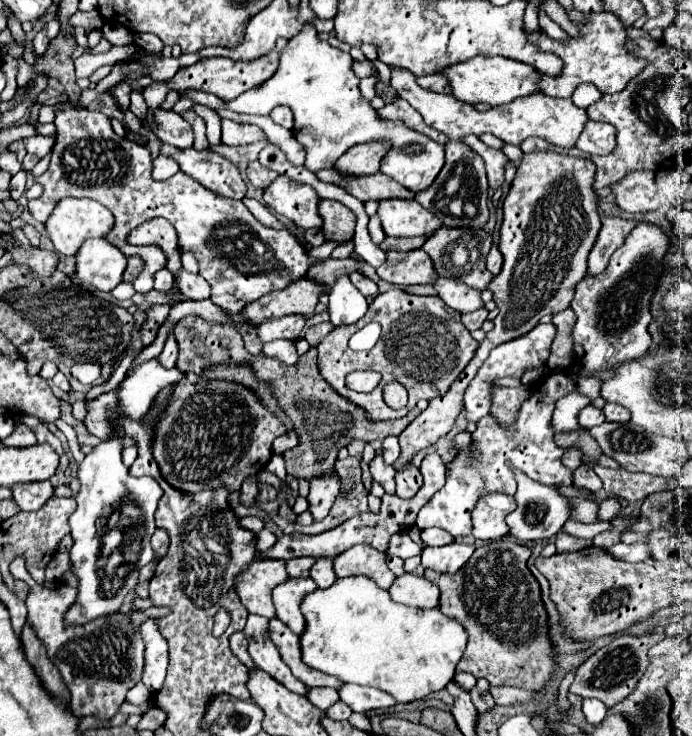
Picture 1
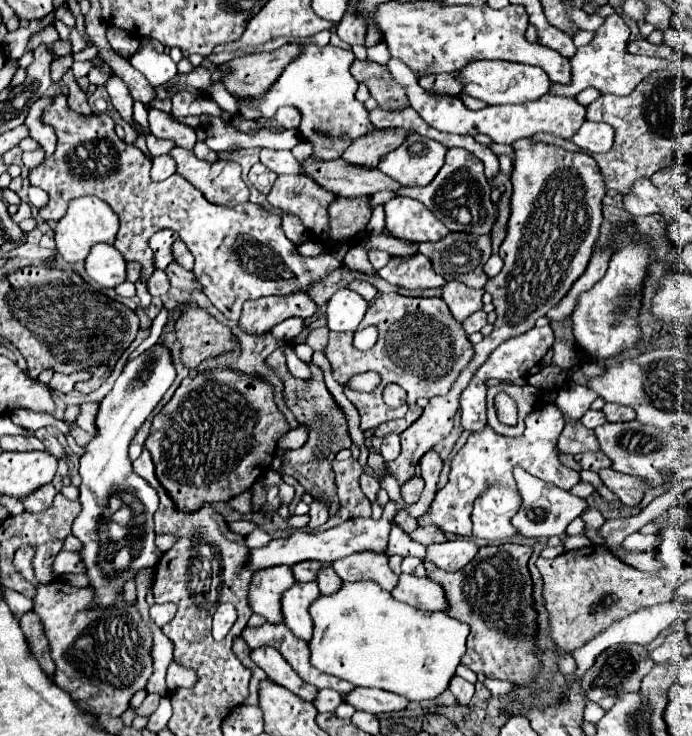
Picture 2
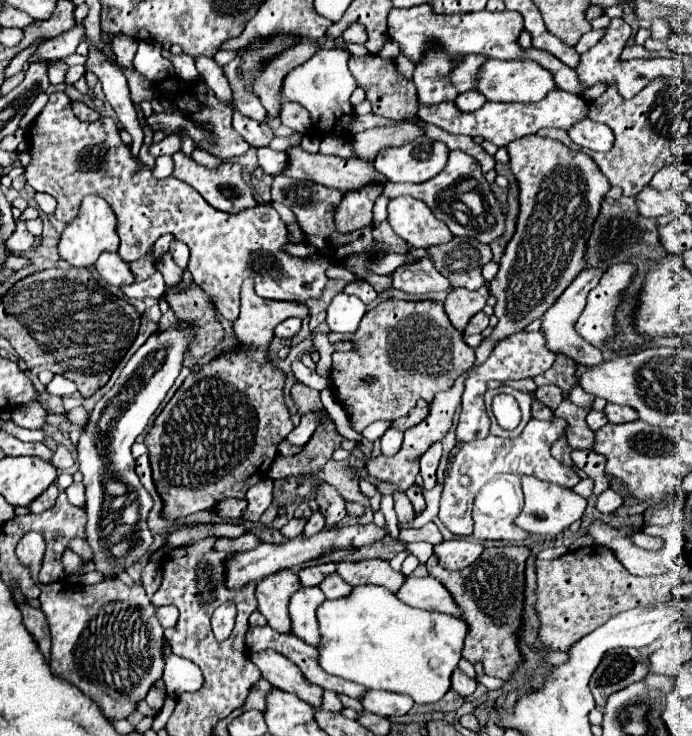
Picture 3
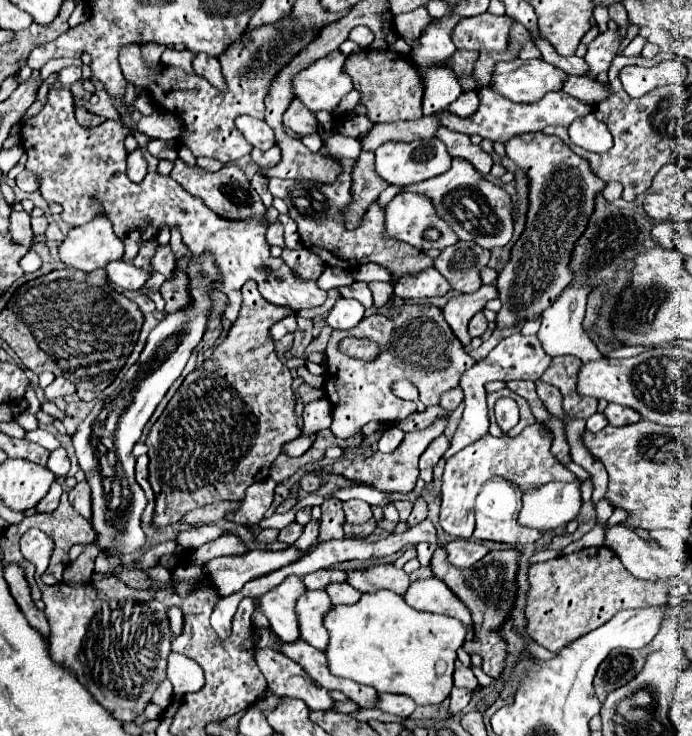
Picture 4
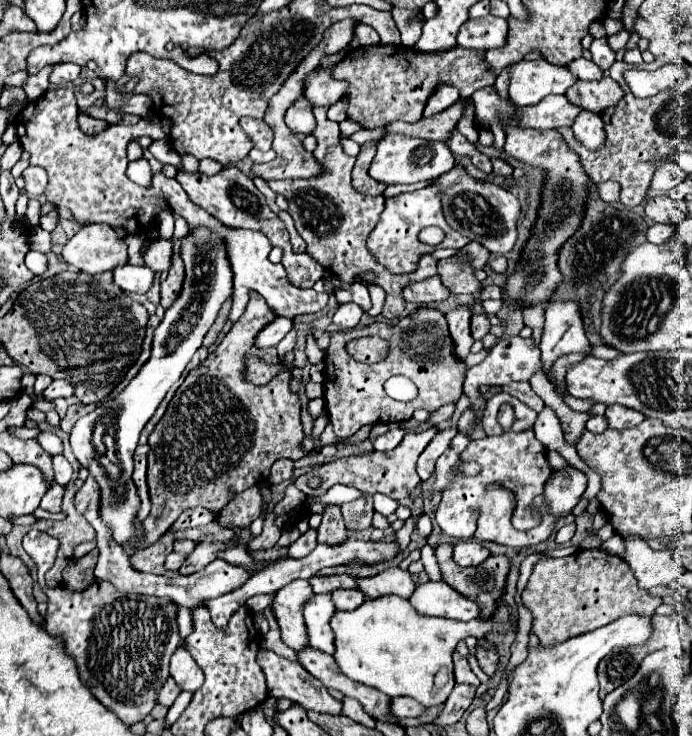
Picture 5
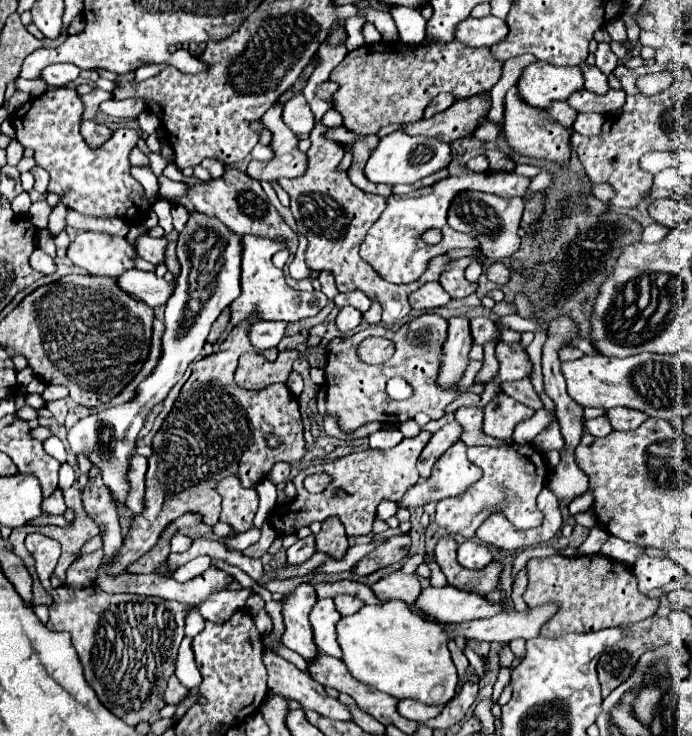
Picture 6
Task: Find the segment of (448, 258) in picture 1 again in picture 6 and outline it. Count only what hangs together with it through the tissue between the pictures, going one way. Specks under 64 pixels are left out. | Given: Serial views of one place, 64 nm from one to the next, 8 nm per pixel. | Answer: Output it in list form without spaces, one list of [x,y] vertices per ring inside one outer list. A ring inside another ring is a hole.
[[[472,254],[472,256],[466,256],[466,258],[458,258],[458,260],[452,260],[446,270],[442,272],[440,276],[440,284],[446,288],[446,292],[452,296],[452,298],[464,298],[472,292],[476,292],[478,284],[476,282],[468,282],[466,276],[464,276],[464,270],[478,258],[480,254]]]

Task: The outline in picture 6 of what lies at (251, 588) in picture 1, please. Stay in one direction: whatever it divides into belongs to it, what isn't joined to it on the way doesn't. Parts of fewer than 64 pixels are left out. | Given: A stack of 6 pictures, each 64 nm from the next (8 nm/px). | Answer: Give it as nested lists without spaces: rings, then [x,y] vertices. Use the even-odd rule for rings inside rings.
[[[310,582],[298,584],[282,598],[282,620],[286,626],[282,642],[284,646],[298,652],[306,660],[308,656],[316,656],[318,652],[312,640],[312,626],[308,624],[308,612],[314,602],[316,602],[316,592]]]

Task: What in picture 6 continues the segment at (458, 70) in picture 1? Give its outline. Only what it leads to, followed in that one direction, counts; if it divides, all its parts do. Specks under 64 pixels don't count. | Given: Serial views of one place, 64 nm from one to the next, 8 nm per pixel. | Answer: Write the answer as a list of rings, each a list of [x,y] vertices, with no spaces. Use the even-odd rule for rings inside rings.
[[[538,60],[522,70],[516,88],[524,104],[544,108],[552,100],[566,100],[582,84],[584,78],[580,78],[578,68],[560,68]]]

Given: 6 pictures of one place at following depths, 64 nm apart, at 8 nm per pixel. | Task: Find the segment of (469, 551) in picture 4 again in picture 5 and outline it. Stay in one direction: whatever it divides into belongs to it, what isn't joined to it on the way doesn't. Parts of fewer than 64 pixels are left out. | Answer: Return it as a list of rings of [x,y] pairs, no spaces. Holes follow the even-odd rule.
[[[462,540],[454,544],[454,562],[458,566],[476,566],[488,556],[490,556],[488,548],[484,548],[476,540]]]

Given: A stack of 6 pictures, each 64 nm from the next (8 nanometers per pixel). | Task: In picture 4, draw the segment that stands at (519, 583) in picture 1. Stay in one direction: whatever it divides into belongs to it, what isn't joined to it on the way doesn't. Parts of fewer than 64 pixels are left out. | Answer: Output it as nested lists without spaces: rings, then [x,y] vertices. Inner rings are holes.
[[[438,546],[430,562],[432,574],[440,578],[460,600],[464,600],[466,608],[470,610],[472,622],[474,622],[474,638],[464,642],[464,650],[470,656],[478,654],[482,658],[482,670],[492,678],[500,678],[508,658],[508,642],[500,636],[498,630],[510,618],[516,604],[516,590],[518,590],[516,574],[518,574],[520,558],[522,558],[522,552],[518,548],[492,550],[484,556],[484,560],[478,560],[472,568],[458,570],[446,562],[444,550]]]

